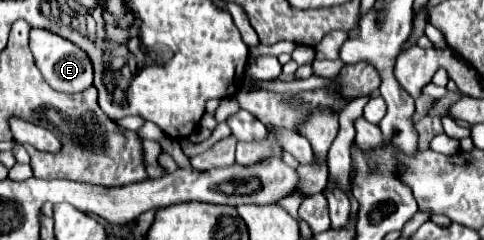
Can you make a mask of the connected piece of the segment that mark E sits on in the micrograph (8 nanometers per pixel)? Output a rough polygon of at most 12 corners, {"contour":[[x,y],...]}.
{"contour":[[44,29],[30,51],[60,93],[92,87],[92,63],[76,45]]}

